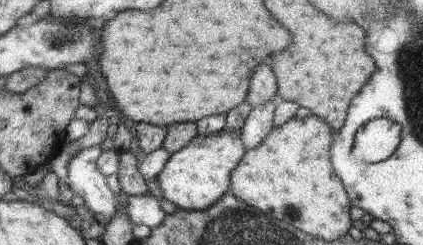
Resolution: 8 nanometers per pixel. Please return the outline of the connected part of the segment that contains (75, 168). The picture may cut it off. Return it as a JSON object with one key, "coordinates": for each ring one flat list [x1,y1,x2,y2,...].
{"coordinates":[[101,145,81,150,67,165,66,184,74,195,84,200,84,206,102,217,112,217,116,211,116,195,108,189,104,176,96,170]]}

